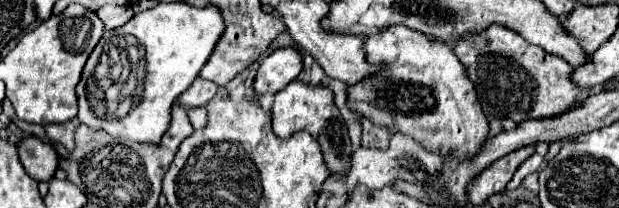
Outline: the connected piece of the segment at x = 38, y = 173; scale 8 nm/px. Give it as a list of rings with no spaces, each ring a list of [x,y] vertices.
[[[24,137],[16,143],[18,157],[26,173],[34,181],[50,181],[58,169],[58,153],[52,145],[40,141],[38,137]]]

